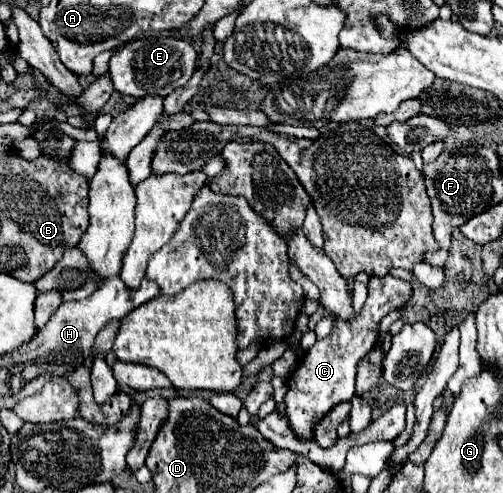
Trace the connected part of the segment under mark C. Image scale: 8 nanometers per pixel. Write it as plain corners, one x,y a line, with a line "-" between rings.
383,276
371,278
369,296
361,314
355,320
335,320
331,334
323,340
317,340
313,348
307,350
299,368
289,378
289,390
285,394
285,416
293,434
301,442
313,440
313,426
321,422
337,404
347,402
355,396
355,366
357,362
373,348
375,340
379,338
379,322
393,310
399,310
409,304
413,296
413,286
405,280

